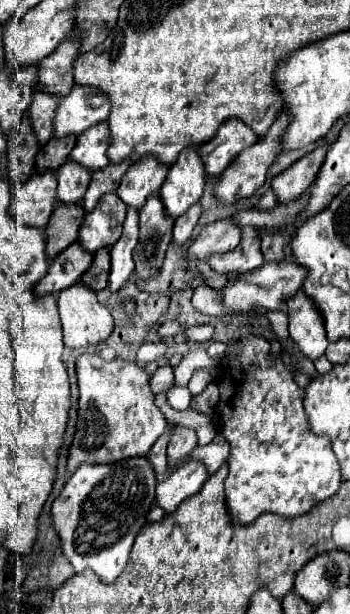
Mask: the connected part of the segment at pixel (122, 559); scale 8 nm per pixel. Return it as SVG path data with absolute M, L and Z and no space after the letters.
M129 457L109 465L81 463L81 467L77 467L77 471L65 483L61 495L55 499L51 507L51 525L57 531L63 555L71 561L75 573L81 573L89 567L105 583L113 583L123 573L129 561L133 539L139 533L139 529L147 523L147 513L155 501L155 487L157 487L157 475L147 457Z

